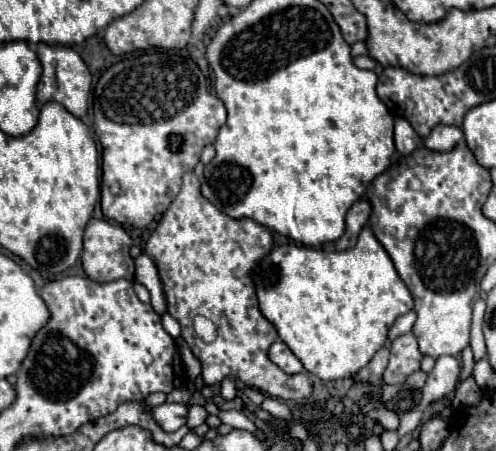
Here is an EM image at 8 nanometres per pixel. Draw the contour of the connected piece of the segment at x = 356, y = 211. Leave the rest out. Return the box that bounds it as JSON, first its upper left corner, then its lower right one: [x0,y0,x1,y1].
[335,198,371,250]

